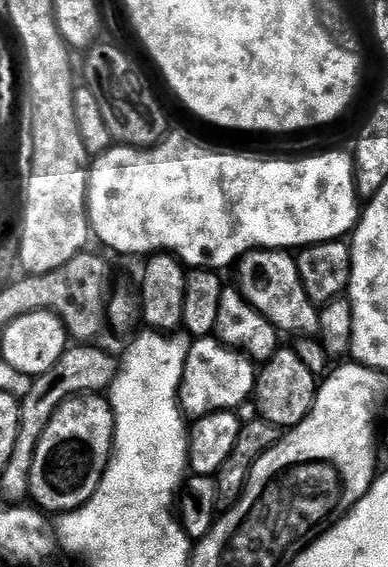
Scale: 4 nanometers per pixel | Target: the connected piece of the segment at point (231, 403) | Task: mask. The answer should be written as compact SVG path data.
M199 338L192 343L183 381L179 387L179 402L188 417L198 418L209 412L238 409L238 404L248 403L254 393L257 379L256 365L251 365L250 355L240 349L228 347L218 338Z

